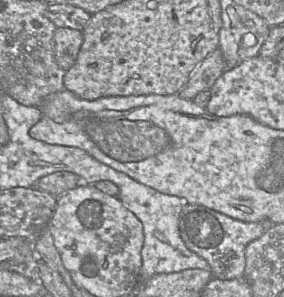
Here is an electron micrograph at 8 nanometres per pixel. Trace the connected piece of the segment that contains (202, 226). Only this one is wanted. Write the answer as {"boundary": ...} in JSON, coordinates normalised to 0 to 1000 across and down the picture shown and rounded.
{"boundary":[[[651,687],[630,724],[630,778],[655,832],[722,872],[750,933],[778,943],[813,943],[859,933],[863,838],[870,825],[930,788],[919,747],[852,747],[732,697],[697,687]]]}

